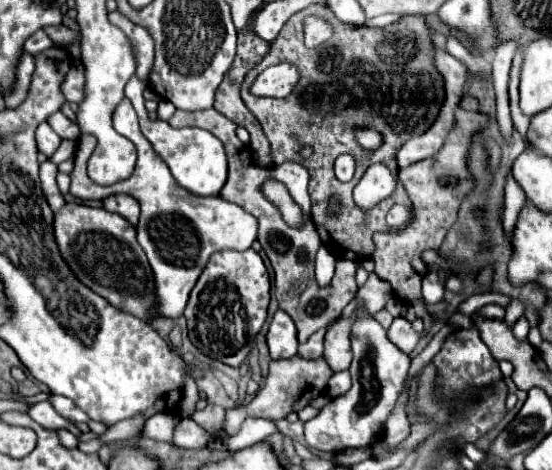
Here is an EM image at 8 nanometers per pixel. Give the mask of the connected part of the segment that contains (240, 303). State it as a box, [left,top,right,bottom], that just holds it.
[185,249,269,367]

